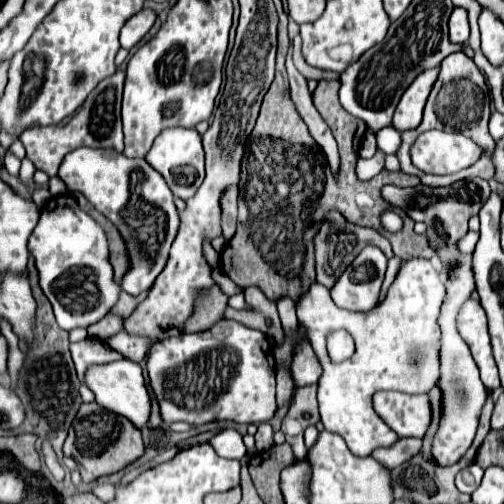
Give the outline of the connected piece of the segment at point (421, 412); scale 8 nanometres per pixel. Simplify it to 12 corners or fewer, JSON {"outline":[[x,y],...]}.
{"outline":[[377,392],[375,412],[403,438],[431,424],[427,394]]}

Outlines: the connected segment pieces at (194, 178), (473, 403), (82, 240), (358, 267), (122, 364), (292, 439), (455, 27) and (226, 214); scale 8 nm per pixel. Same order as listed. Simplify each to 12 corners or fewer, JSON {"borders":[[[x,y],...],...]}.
{"borders":[[[169,128],[147,160],[181,200],[205,178],[197,130]],[[469,258],[453,268],[439,316],[443,420],[437,464],[471,446],[487,392],[455,328],[475,288]],[[73,196],[29,238],[63,330],[117,304],[105,232]],[[365,246],[331,288],[345,310],[377,306],[387,256]],[[131,360],[91,366],[97,404],[143,428],[151,394]],[[317,384],[297,388],[281,432],[297,460],[303,432],[319,422]],[[455,8],[449,18],[449,38],[467,42],[469,20],[465,8]],[[239,188],[225,190],[223,236],[229,242],[237,230]]]}

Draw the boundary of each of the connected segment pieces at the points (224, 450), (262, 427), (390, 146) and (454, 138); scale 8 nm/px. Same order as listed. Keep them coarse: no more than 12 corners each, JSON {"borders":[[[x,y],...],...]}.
{"borders":[[[237,430],[217,432],[209,444],[231,460],[241,460],[247,450]],[[261,422],[254,438],[259,452],[273,446],[273,428]],[[393,126],[381,128],[377,146],[385,154],[395,154],[401,134]],[[429,130],[411,148],[427,174],[471,166],[481,148],[463,134]]]}

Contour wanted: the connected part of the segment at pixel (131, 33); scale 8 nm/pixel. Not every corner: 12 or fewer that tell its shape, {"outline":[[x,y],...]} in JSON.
{"outline":[[141,10],[121,30],[131,50],[151,30],[153,10]]}

